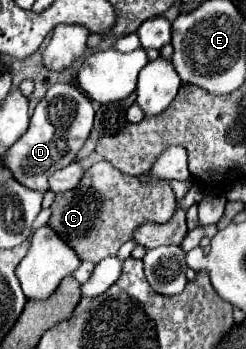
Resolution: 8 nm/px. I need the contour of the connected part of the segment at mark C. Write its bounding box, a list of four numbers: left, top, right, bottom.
[49,160,175,264]

